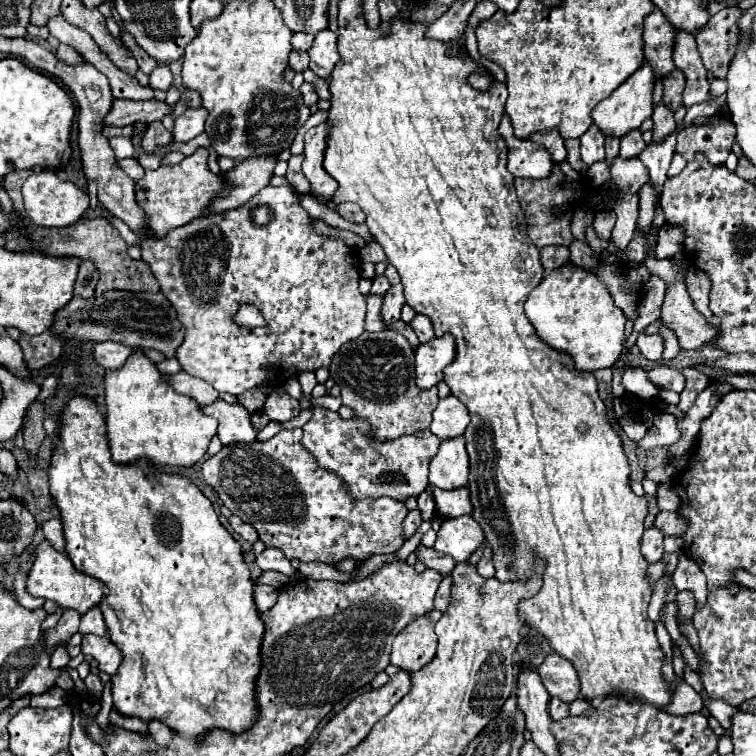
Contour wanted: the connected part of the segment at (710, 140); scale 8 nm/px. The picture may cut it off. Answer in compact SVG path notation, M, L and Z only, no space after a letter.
M714 116L706 126L682 130L676 152L680 152L686 160L692 160L696 152L704 152L712 164L724 164L732 150L734 136L736 128L732 126L732 120Z

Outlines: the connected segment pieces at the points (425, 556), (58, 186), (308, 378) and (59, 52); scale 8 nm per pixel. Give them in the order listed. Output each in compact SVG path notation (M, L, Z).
M418 546L414 550L418 562L422 562L426 568L432 568L432 570L438 570L440 574L450 574L452 568L456 566L456 562L452 558L448 558L446 554L440 554L436 552L434 548L426 548L426 546Z
M42 168L26 178L22 186L22 196L24 196L24 210L32 220L32 224L46 228L66 228L76 224L90 206L90 198L86 192L82 192L70 180L62 180L54 170L48 168Z
M304 370L304 372L300 372L297 379L300 380L300 384L302 384L304 398L310 398L310 392L312 392L312 388L318 384L318 382L316 382L316 376L314 376L314 372L310 372L310 370Z
M60 44L56 48L56 58L62 60L64 64L70 64L70 66L76 66L76 64L84 64L84 58L68 44Z

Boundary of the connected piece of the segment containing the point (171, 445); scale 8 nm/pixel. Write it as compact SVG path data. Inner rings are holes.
M134 348L120 368L106 370L104 388L106 426L114 462L146 458L158 466L194 466L206 454L218 422L206 416L194 398L174 392L166 374L140 348Z

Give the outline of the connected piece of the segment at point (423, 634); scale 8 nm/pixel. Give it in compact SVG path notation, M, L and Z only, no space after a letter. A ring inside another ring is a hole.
M430 610L428 614L410 622L396 638L390 654L390 662L402 670L416 672L434 658L436 634L434 626L442 612Z

